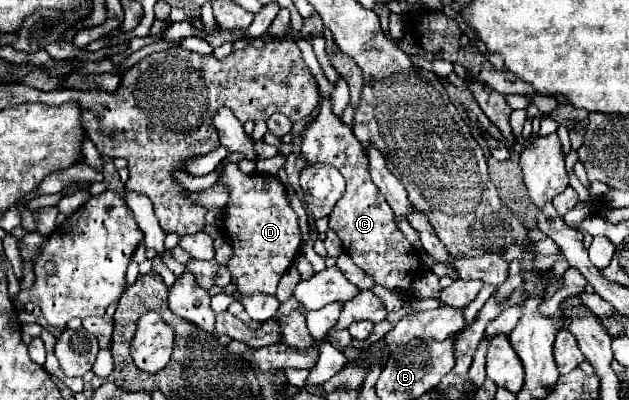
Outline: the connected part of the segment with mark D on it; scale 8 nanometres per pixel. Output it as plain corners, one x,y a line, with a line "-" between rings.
223,160
215,170
219,170
219,182
229,190
229,202
221,214
221,228
233,248
233,256
227,262
231,284
245,296
255,292
273,296
281,276
295,262
301,248
299,218
287,200
287,190
277,176
263,172
245,174
237,162

